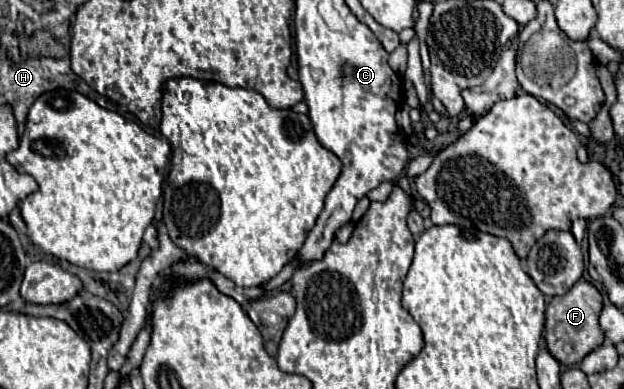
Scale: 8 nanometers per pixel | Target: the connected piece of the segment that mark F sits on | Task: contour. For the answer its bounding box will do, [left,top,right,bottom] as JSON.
[544,281,604,365]

